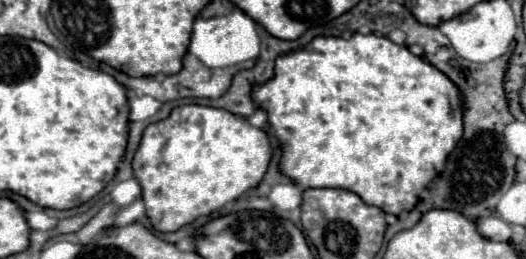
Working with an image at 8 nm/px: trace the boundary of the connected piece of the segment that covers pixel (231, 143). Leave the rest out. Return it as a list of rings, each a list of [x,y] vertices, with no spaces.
[[[187,104],[173,108],[165,120],[153,122],[143,130],[131,168],[133,176],[141,184],[143,204],[151,226],[159,232],[173,232],[199,216],[207,216],[221,210],[221,206],[225,206],[227,202],[233,202],[245,192],[253,190],[267,172],[269,160],[271,144],[265,130],[251,126],[243,116],[235,116],[227,110]]]

